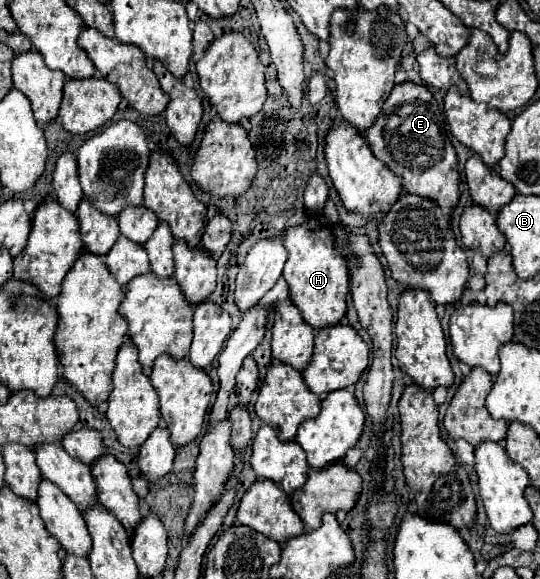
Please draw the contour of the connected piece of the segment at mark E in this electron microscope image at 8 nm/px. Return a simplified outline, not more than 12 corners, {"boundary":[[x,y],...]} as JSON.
{"boundary":[[425,85],[393,87],[363,133],[403,189],[451,209],[457,155]]}

